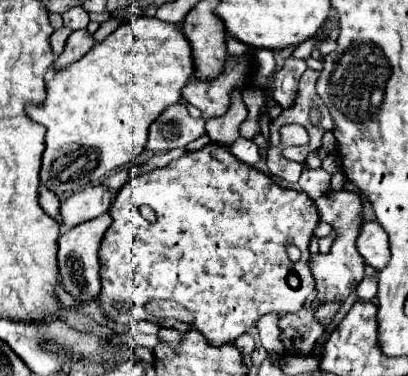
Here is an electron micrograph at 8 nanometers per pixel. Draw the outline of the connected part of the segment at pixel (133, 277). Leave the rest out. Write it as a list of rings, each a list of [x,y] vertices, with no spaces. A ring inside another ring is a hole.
[[[209,143],[205,145],[203,149],[199,151],[191,151],[191,153],[185,153],[181,159],[177,161],[171,161],[167,167],[163,169],[155,169],[151,173],[145,173],[145,175],[139,175],[135,179],[131,179],[119,193],[117,193],[117,199],[113,201],[113,207],[111,207],[111,217],[113,217],[113,223],[111,227],[107,229],[103,241],[101,241],[101,249],[99,249],[99,263],[101,263],[101,291],[97,295],[99,303],[101,303],[101,309],[105,313],[105,317],[109,321],[117,321],[121,325],[129,325],[133,321],[153,321],[153,319],[147,319],[145,315],[145,305],[153,299],[171,299],[171,301],[177,301],[181,305],[185,305],[189,311],[193,311],[195,315],[195,323],[197,323],[197,329],[205,335],[205,339],[213,345],[223,345],[223,343],[231,343],[237,335],[241,333],[247,333],[251,327],[255,327],[255,323],[259,321],[259,317],[275,311],[275,313],[291,313],[291,311],[299,311],[307,305],[307,301],[311,299],[313,295],[313,277],[309,275],[309,241],[313,237],[313,231],[319,223],[319,213],[317,213],[317,207],[315,203],[303,193],[303,191],[291,191],[291,189],[283,189],[279,185],[275,185],[265,173],[257,171],[255,167],[251,165],[245,165],[245,163],[239,163],[239,159],[235,159],[227,147],[223,145],[217,145],[217,143]],[[141,205],[149,205],[155,213],[157,213],[157,221],[155,223],[147,223],[139,209]],[[287,243],[293,243],[295,247],[299,247],[301,251],[301,261],[293,263],[289,261],[287,257],[287,251],[285,251],[285,245]],[[289,273],[295,273],[299,277],[299,287],[297,289],[291,289],[287,285],[287,275]],[[117,299],[123,299],[131,305],[131,311],[129,313],[119,313],[115,309],[115,301]]]

